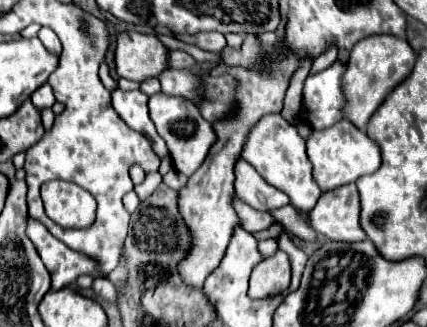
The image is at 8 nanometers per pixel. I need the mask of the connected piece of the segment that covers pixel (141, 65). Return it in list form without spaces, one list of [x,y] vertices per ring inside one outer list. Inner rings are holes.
[[[123,31],[115,37],[115,71],[131,81],[157,77],[167,67],[167,47],[155,35]]]

